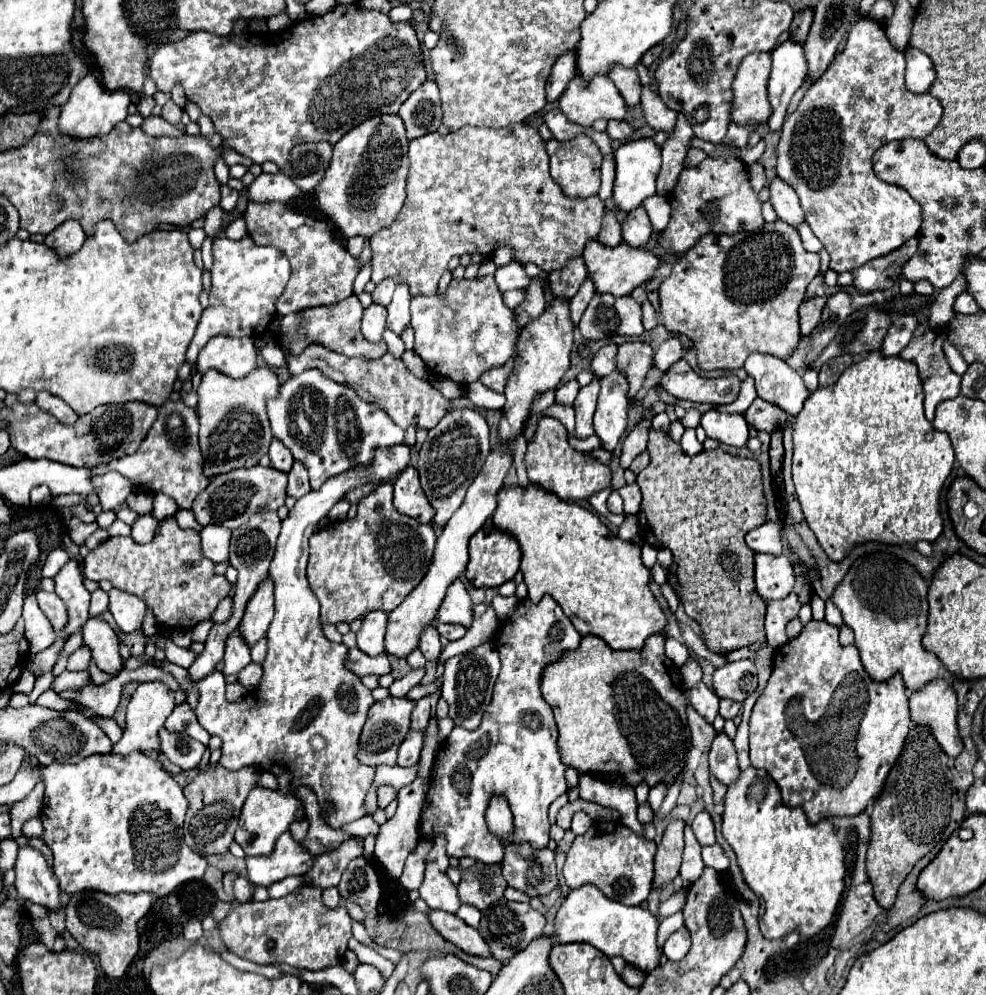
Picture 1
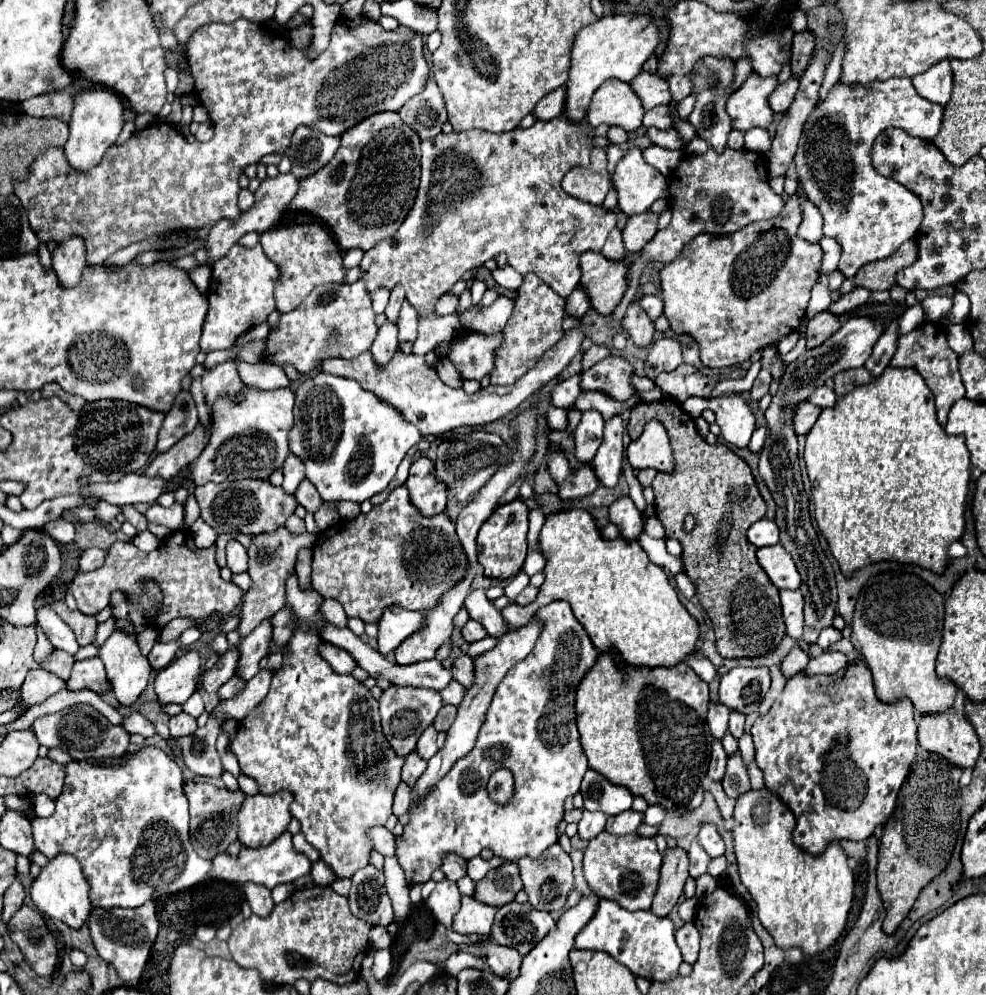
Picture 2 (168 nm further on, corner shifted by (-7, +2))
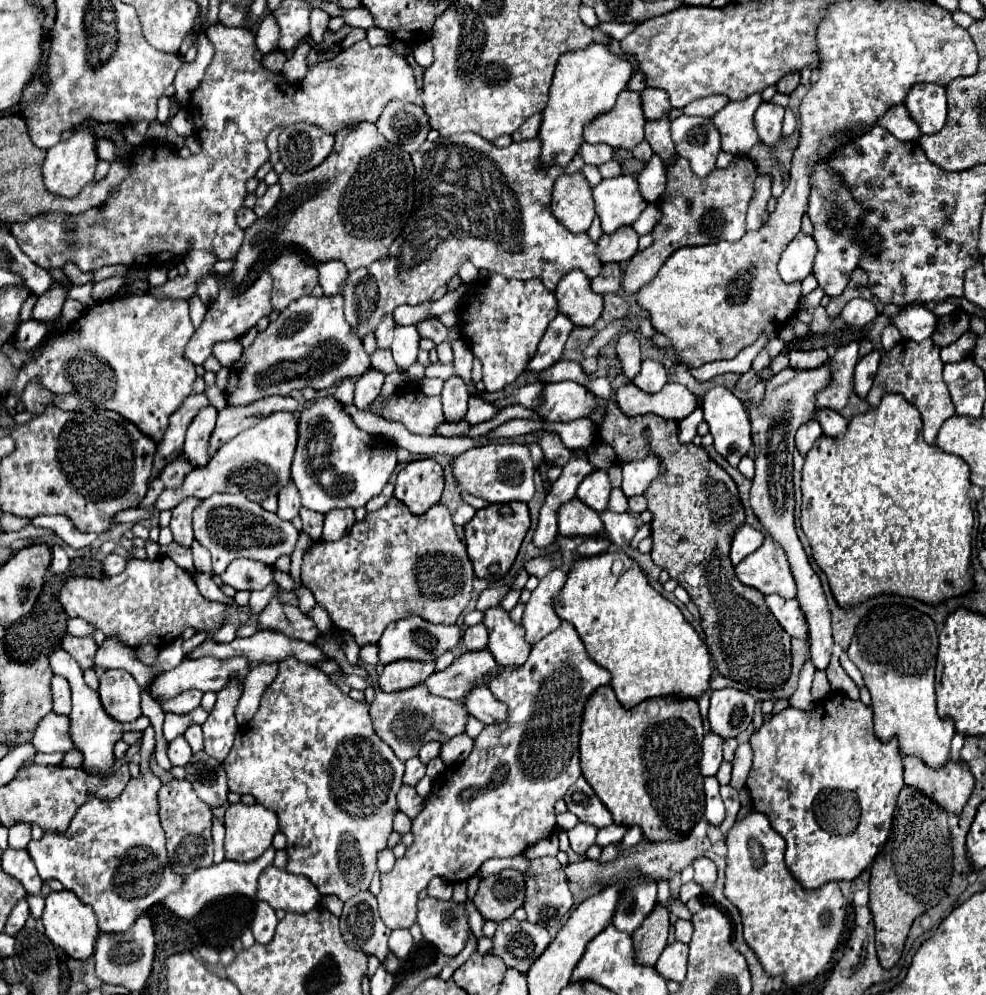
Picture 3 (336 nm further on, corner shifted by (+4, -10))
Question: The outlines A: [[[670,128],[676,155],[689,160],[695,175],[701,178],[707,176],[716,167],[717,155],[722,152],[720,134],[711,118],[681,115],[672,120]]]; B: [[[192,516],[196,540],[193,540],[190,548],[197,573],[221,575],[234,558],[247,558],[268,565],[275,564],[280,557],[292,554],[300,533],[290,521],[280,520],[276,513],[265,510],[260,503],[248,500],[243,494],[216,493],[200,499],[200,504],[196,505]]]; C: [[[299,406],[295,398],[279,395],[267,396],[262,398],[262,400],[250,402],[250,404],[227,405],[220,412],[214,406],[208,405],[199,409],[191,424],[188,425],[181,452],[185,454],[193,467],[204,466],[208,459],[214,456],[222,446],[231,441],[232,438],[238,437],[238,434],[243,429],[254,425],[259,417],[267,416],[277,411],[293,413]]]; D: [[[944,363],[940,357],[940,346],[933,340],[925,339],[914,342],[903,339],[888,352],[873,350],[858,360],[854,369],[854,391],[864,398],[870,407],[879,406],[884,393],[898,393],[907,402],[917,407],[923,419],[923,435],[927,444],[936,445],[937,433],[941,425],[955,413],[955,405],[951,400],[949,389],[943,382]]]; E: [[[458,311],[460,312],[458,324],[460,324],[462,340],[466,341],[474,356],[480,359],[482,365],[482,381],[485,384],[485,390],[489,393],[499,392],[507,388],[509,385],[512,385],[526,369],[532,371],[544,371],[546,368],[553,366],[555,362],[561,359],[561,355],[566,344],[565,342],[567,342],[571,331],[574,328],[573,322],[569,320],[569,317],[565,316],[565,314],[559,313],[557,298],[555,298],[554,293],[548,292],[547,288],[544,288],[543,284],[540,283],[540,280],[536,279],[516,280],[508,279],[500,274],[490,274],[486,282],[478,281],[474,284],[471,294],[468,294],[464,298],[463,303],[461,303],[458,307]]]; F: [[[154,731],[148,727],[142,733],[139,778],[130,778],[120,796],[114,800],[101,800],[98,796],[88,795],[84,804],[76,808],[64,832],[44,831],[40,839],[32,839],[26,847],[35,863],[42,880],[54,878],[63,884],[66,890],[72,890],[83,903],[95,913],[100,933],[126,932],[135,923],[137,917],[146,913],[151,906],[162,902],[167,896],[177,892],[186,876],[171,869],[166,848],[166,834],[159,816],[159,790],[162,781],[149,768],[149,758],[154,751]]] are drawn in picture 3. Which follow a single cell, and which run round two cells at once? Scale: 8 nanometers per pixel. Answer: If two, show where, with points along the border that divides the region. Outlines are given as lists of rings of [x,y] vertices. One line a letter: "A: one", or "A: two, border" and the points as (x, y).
A: one
B: two, border (196, 540), (209, 552), (211, 569), (214, 573)
C: two, border (218, 412), (214, 427), (207, 441), (207, 453), (210, 456)
D: two, border (882, 352), (872, 384), (864, 399)
E: two, border (559, 314), (548, 324), (536, 347), (536, 351), (527, 365), (528, 368)
F: one

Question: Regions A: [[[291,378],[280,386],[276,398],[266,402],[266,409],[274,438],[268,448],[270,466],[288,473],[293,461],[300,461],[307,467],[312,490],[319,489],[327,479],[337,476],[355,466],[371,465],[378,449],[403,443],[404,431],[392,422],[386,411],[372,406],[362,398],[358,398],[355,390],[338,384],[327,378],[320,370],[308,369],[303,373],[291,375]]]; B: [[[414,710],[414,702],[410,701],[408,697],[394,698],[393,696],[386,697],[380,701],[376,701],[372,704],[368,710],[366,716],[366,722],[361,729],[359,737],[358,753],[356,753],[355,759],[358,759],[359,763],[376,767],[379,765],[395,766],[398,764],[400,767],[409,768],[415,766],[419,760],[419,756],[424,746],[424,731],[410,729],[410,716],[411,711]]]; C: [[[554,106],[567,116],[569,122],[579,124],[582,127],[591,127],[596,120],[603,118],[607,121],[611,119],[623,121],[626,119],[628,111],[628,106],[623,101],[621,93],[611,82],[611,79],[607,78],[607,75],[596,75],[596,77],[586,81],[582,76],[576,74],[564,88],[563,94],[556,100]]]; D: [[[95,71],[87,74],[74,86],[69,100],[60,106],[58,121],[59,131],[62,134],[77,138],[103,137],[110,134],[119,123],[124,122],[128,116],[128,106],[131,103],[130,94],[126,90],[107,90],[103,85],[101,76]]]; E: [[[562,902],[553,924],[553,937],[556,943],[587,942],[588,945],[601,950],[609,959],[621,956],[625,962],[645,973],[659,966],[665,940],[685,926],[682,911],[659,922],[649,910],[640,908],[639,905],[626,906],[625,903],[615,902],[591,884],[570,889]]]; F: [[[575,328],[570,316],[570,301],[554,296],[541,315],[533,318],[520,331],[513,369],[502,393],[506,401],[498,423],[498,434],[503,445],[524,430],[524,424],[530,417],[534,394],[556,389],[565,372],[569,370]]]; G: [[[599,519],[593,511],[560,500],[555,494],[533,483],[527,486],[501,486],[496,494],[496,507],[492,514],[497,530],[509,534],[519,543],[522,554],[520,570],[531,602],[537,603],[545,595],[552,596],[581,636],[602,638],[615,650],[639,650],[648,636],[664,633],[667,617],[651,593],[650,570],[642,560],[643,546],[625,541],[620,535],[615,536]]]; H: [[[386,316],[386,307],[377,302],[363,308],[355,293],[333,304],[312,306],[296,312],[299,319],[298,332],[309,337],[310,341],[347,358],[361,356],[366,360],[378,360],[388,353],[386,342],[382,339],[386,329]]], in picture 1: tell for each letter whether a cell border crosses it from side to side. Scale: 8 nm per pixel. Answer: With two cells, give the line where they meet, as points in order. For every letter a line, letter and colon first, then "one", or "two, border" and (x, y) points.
A: two, border (274, 437), (290, 451), (294, 460)
B: two, border (410, 729), (406, 732), (397, 748), (397, 763)
C: one
D: one
E: two, border (660, 922), (656, 928), (655, 943), (661, 954)
F: one
G: one
H: two, border (364, 308), (361, 312), (359, 325), (362, 335), (373, 342), (381, 340)

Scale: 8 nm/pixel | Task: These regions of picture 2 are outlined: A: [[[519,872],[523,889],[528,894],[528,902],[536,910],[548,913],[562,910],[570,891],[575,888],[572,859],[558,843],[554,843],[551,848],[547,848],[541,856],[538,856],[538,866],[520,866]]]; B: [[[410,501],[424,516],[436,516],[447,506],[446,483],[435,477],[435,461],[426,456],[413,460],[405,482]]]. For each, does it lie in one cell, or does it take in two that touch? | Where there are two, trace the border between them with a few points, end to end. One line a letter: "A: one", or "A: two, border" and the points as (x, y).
A: one
B: one

